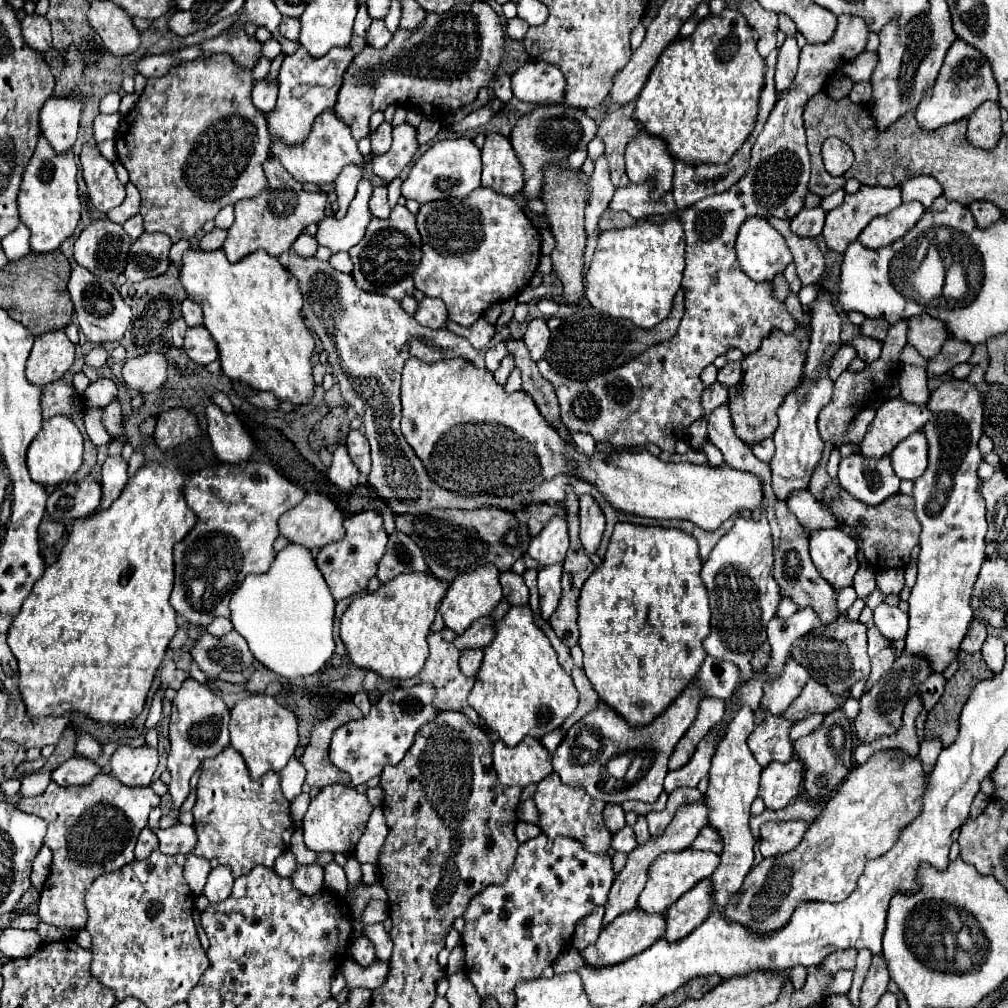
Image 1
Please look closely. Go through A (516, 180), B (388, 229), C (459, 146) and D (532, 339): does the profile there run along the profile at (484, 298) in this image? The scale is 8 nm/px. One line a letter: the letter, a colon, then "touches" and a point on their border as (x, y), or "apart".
A: touches (496, 191)
B: touches (420, 249)
C: touches (452, 196)
D: apart

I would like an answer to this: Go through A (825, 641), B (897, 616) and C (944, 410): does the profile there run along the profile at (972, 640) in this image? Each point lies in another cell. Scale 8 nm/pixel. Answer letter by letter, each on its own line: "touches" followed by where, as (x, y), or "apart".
A: apart
B: apart
C: touches (965, 634)

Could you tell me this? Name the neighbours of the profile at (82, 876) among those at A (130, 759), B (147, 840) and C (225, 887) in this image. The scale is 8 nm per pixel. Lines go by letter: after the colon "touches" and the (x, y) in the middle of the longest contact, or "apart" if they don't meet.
A: touches (126, 785)
B: touches (137, 839)
C: apart

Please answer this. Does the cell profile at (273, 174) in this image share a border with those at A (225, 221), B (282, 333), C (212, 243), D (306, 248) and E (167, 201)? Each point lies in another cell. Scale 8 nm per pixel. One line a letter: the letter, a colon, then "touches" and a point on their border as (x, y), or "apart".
A: touches (233, 216)
B: touches (247, 255)
C: touches (225, 239)
D: touches (296, 238)
E: touches (260, 192)

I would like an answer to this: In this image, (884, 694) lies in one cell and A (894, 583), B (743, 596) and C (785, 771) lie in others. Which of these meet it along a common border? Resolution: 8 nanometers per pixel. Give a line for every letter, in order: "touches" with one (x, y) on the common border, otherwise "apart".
A: apart
B: apart
C: apart

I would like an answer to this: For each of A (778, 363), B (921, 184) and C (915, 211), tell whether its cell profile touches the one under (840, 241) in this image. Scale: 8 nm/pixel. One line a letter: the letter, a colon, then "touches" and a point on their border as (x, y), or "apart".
A: apart
B: touches (901, 194)
C: touches (875, 217)

